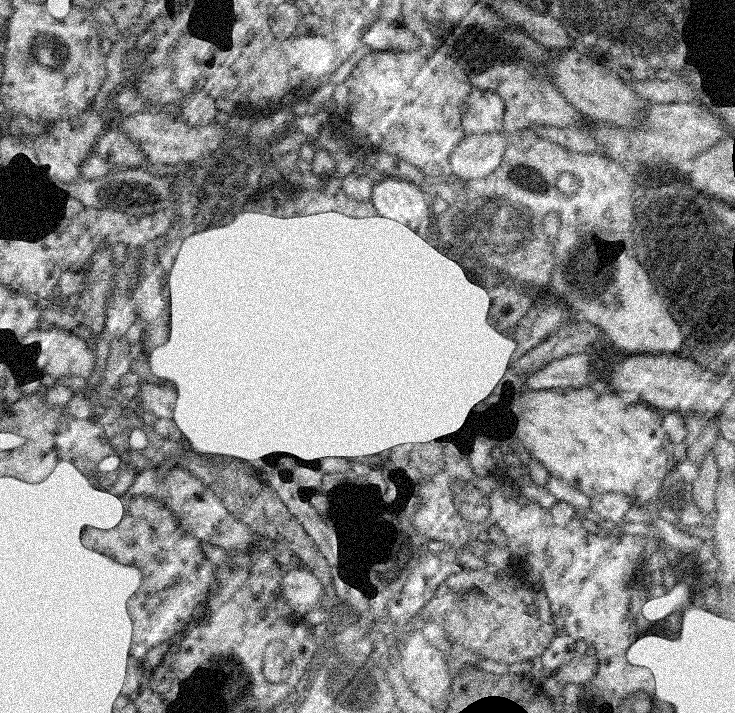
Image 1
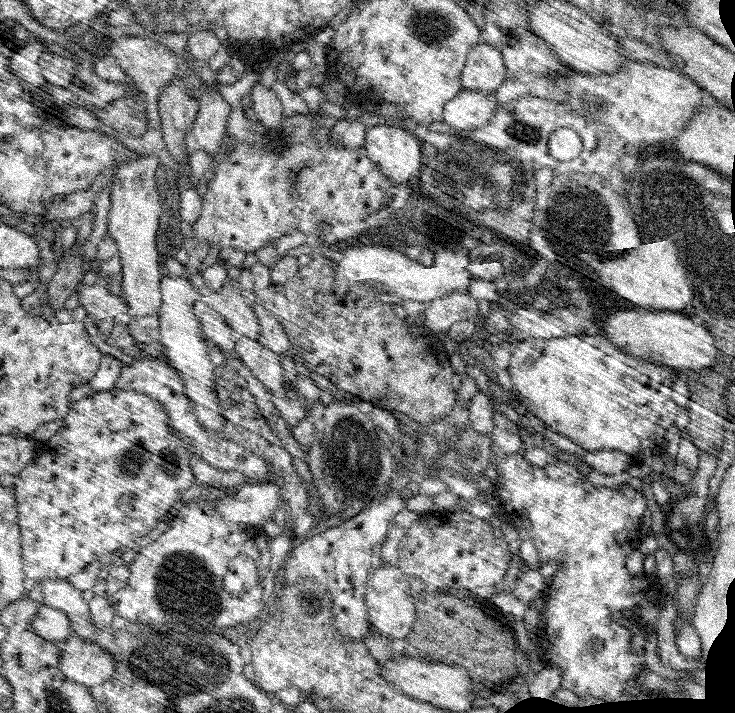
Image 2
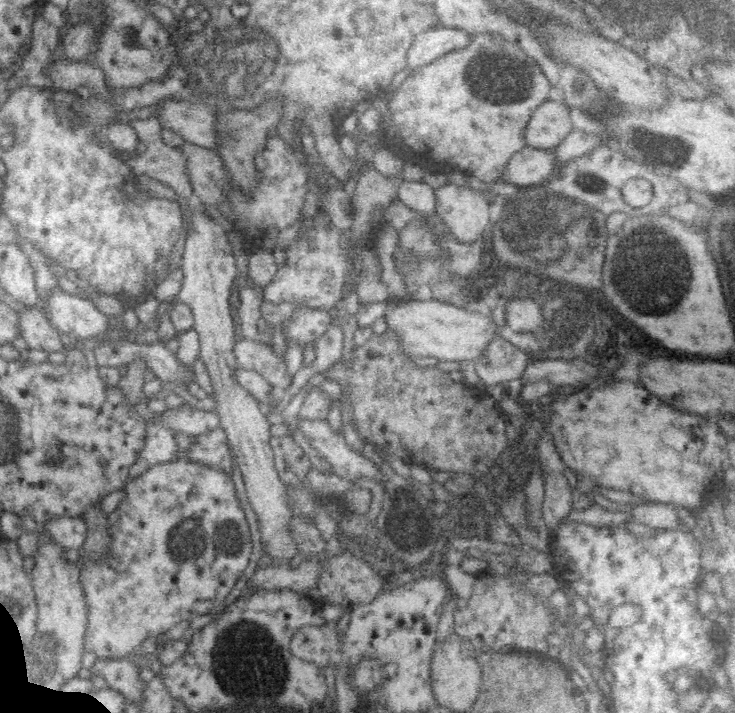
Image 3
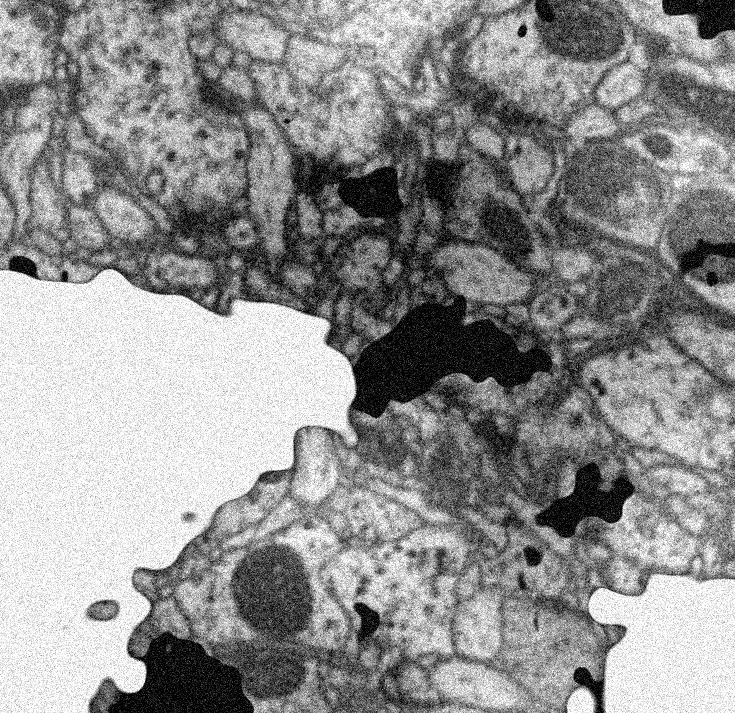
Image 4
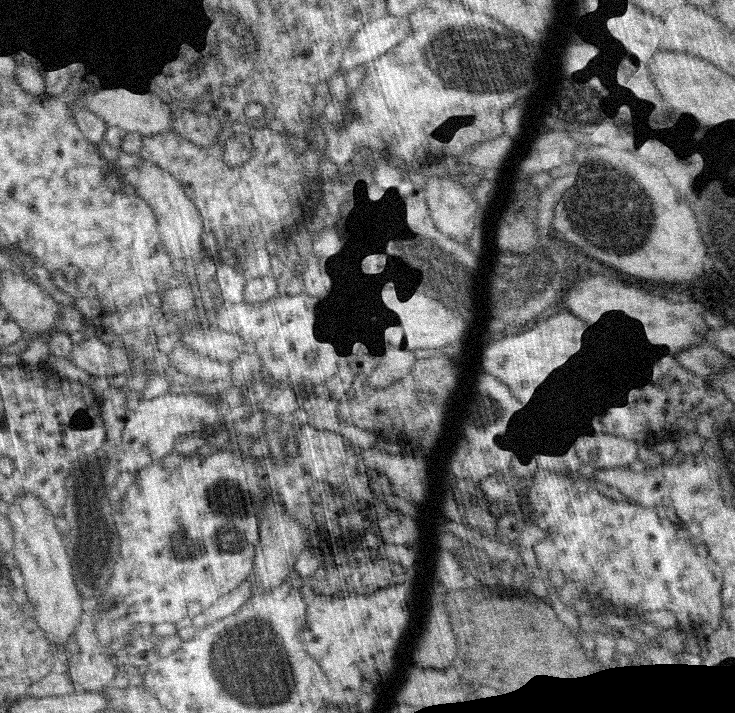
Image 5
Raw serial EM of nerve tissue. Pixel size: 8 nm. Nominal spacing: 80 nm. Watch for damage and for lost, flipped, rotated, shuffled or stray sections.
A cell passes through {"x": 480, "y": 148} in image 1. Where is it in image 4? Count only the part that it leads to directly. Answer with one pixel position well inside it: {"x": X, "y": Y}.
{"x": 595, "y": 122}

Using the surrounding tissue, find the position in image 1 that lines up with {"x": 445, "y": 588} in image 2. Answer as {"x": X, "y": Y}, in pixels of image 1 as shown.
{"x": 483, "y": 661}

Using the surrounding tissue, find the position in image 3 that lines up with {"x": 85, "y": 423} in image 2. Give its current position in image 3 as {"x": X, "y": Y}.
{"x": 141, "y": 499}

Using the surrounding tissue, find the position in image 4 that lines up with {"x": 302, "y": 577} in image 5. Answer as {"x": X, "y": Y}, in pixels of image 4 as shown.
{"x": 329, "y": 515}

